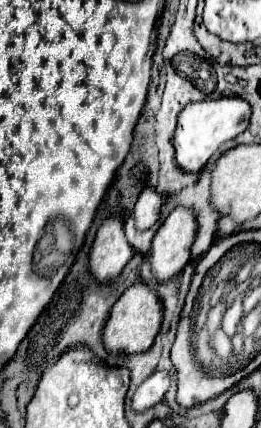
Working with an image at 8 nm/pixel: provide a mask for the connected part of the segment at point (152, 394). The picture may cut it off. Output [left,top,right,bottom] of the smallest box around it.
[131,372,171,412]

